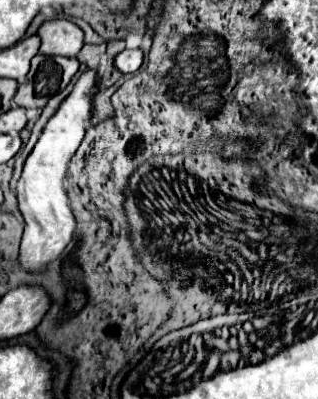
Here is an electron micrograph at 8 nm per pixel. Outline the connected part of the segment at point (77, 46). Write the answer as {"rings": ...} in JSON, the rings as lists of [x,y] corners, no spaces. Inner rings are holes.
{"rings":[[[53,19],[39,27],[43,55],[75,57],[83,47],[83,31],[65,19]]]}

